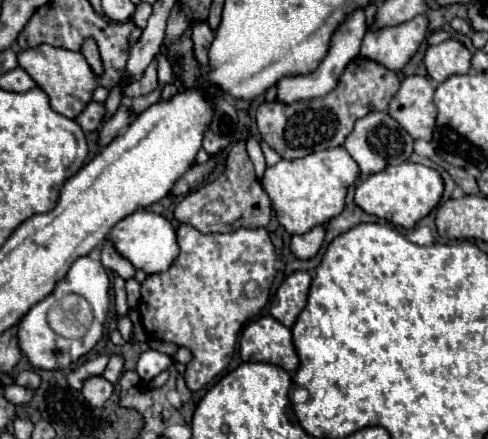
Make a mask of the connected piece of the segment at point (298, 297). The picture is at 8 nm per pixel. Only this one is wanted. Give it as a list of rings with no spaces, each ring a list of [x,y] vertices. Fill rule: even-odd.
[[[293,272],[285,278],[285,282],[275,292],[275,298],[271,300],[269,312],[275,320],[279,320],[283,326],[291,328],[301,310],[307,304],[307,292],[309,292],[311,276],[307,272]]]

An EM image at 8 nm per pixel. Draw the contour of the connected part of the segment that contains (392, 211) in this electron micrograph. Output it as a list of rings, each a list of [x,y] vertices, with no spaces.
[[[403,162],[399,166],[387,166],[385,170],[371,174],[367,180],[363,180],[355,190],[355,204],[363,208],[367,214],[373,214],[395,226],[411,230],[421,218],[425,218],[439,204],[441,194],[443,194],[443,180],[439,172],[423,164]]]

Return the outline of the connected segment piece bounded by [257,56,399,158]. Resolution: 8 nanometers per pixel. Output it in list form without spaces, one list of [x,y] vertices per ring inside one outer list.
[[[359,56],[347,64],[345,72],[339,78],[339,84],[327,96],[297,100],[291,104],[279,100],[265,100],[257,108],[257,126],[261,130],[261,138],[283,158],[301,158],[315,150],[341,146],[347,134],[353,130],[355,120],[363,118],[367,112],[373,110],[387,110],[387,104],[397,90],[399,76],[395,72]]]

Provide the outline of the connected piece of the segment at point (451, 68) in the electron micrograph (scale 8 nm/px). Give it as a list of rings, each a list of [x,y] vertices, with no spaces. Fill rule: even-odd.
[[[455,38],[445,40],[441,44],[429,46],[425,52],[425,68],[427,74],[435,82],[445,82],[449,76],[467,74],[471,70],[471,52]]]

